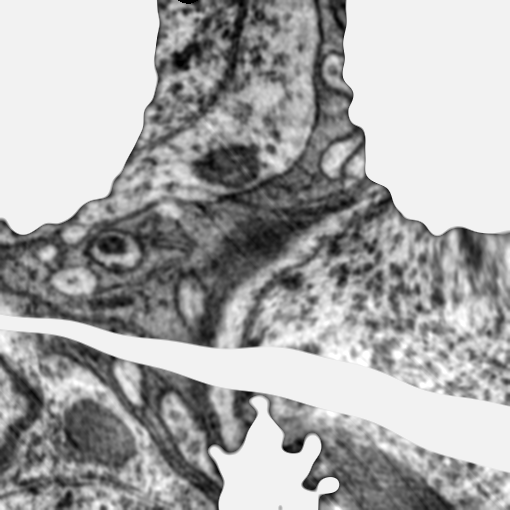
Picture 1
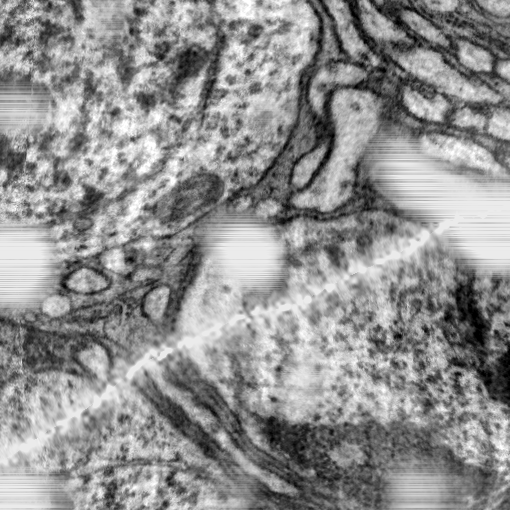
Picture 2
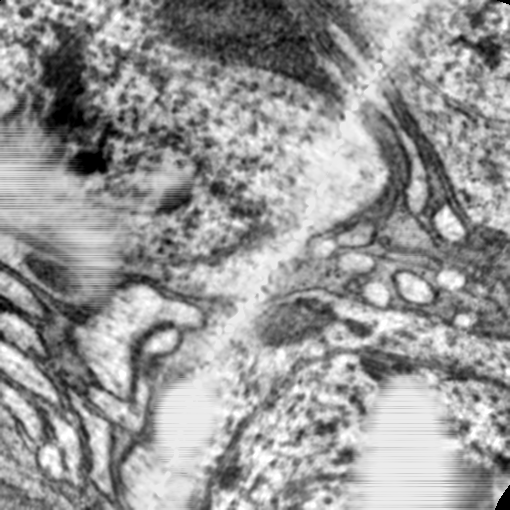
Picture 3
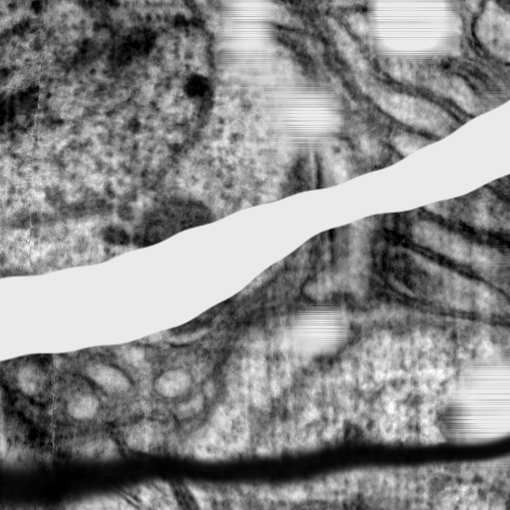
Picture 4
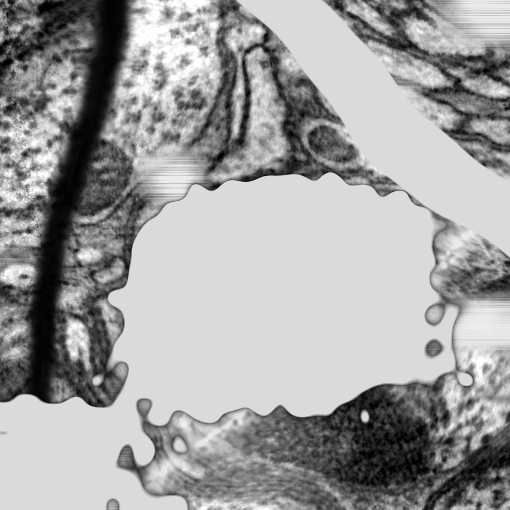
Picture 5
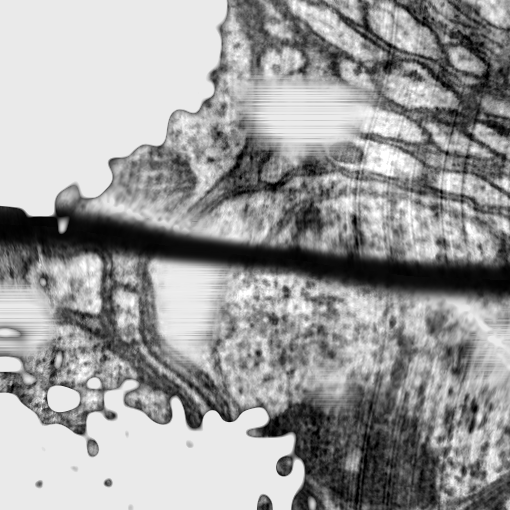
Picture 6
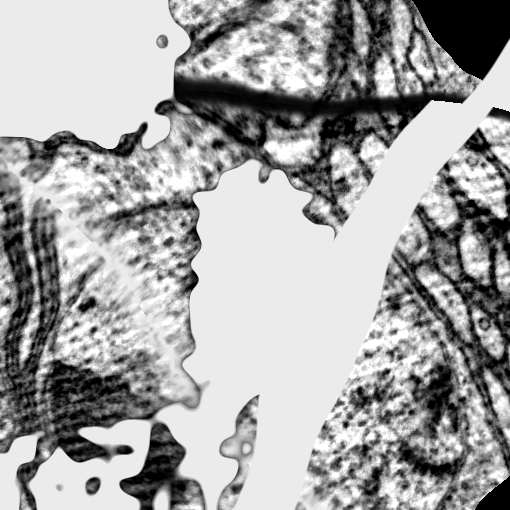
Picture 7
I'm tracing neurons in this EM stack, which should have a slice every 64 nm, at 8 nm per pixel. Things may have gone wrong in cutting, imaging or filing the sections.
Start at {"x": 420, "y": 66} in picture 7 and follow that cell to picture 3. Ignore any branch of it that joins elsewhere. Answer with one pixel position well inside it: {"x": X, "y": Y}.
{"x": 50, "y": 461}

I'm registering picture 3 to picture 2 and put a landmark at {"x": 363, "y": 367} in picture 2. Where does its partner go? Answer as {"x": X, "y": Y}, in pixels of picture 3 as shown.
{"x": 208, "y": 118}

